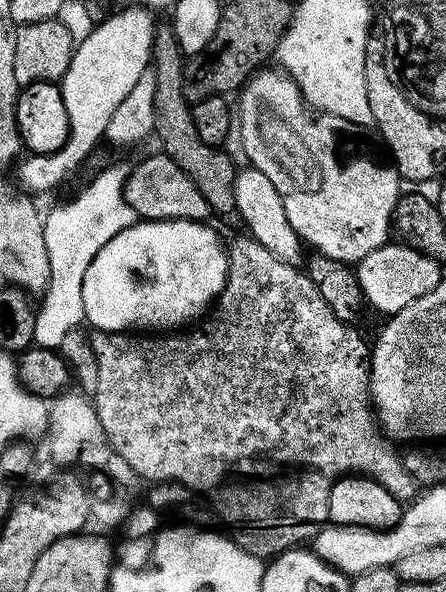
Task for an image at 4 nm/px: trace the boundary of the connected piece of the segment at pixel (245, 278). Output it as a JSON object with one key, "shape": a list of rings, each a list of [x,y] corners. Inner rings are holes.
{"shape":[[[243,234],[240,240],[229,244],[227,258],[227,281],[219,291],[209,315],[195,326],[200,328],[195,328],[192,332],[175,330],[172,331],[175,332],[172,336],[147,336],[151,334],[132,334],[130,331],[95,330],[90,333],[93,354],[97,356],[97,390],[93,393],[93,403],[102,435],[105,440],[107,436],[108,442],[113,446],[113,452],[125,458],[136,475],[144,481],[176,480],[189,486],[196,494],[212,492],[219,503],[219,512],[223,515],[224,522],[233,531],[239,532],[234,533],[235,543],[249,554],[260,558],[274,558],[279,553],[315,537],[320,528],[328,523],[329,490],[333,490],[335,481],[340,480],[342,476],[369,476],[381,486],[385,486],[385,490],[389,490],[393,498],[401,502],[415,500],[415,473],[405,460],[403,464],[402,458],[391,449],[392,441],[381,431],[373,411],[369,389],[369,344],[359,337],[358,327],[343,323],[333,314],[306,271],[300,270],[296,265],[281,262],[281,258],[269,254],[269,250],[261,246],[261,242],[252,240],[250,235]]]}

